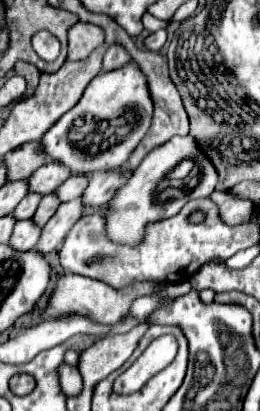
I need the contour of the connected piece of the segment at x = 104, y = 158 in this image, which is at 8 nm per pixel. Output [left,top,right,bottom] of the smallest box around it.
[44,62,154,174]

